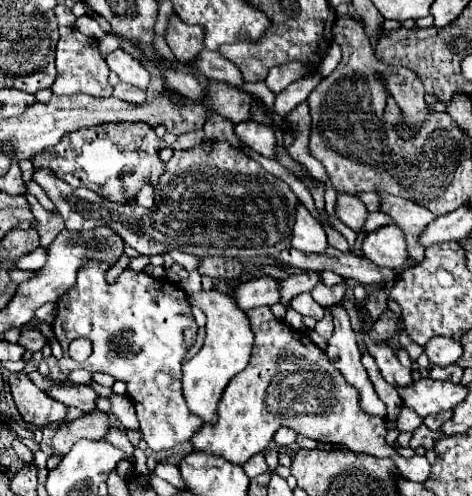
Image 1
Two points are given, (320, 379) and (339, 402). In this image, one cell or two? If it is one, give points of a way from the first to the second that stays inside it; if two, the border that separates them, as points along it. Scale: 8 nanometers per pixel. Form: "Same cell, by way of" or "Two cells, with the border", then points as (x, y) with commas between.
Same cell, by way of (323, 393)

